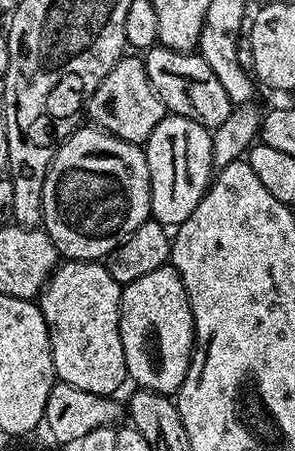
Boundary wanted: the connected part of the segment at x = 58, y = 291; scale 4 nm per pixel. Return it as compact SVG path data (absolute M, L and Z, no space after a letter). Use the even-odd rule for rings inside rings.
M65 262L55 270L41 293L41 307L51 339L55 375L62 383L89 394L110 397L116 395L123 383L128 383L119 329L122 297L121 285L102 263Z

